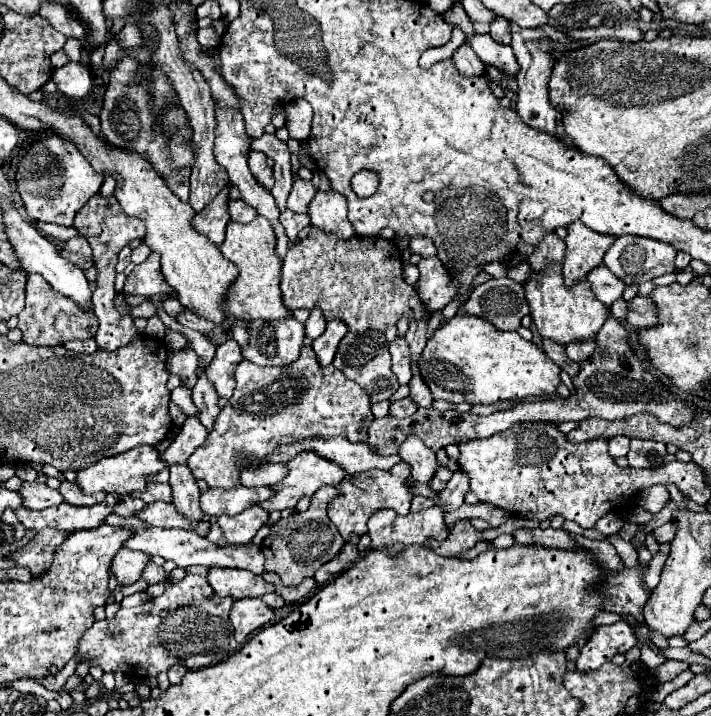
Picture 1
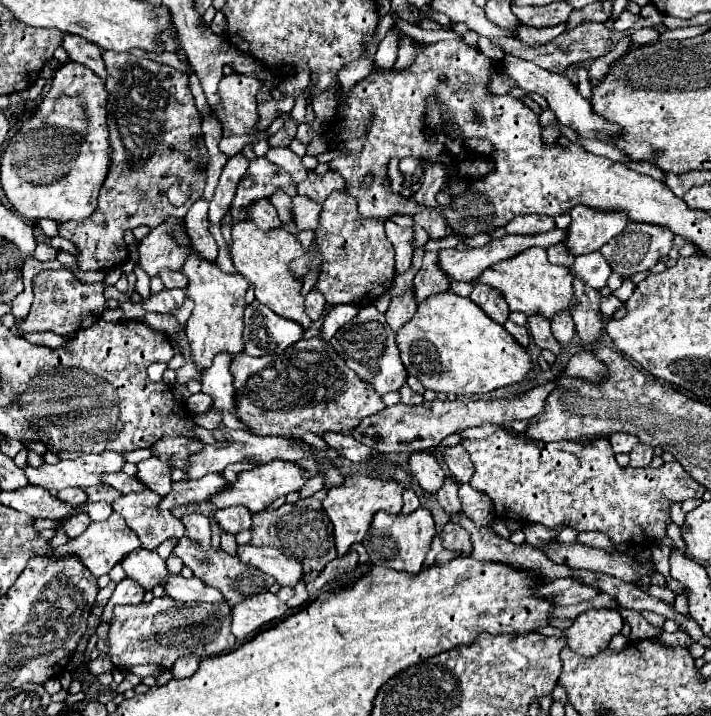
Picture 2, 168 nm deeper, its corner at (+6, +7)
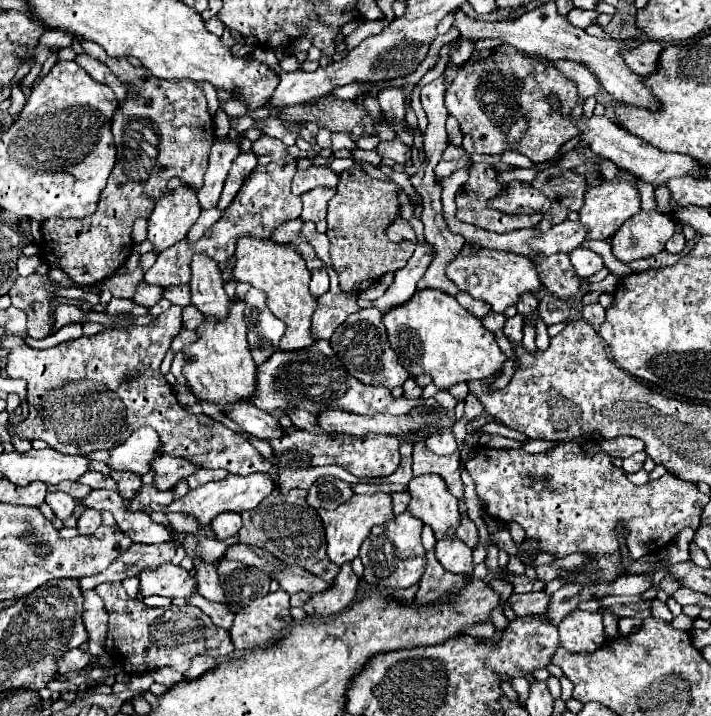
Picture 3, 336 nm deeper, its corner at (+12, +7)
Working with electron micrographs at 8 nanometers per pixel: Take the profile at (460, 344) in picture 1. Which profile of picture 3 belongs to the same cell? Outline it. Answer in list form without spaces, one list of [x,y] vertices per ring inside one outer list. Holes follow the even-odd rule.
[[[416,291],[408,305],[388,311],[382,321],[400,365],[410,375],[430,375],[438,389],[450,389],[462,381],[494,377],[506,363],[506,355],[498,347],[494,333],[444,291]]]

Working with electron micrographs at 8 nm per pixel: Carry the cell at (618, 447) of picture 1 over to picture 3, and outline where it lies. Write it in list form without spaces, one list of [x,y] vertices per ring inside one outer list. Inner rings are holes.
[[[614,437],[614,439],[606,439],[602,441],[602,451],[608,453],[610,457],[630,457],[638,451],[644,451],[644,443],[640,439],[634,439],[634,437]]]

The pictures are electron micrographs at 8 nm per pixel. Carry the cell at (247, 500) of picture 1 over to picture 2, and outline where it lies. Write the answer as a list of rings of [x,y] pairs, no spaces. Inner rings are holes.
[[[210,473],[202,479],[172,482],[171,491],[162,498],[159,509],[171,509],[182,503],[204,503],[210,495],[222,491],[224,485],[226,481],[218,473]]]

